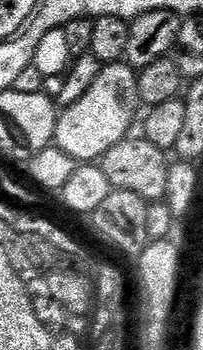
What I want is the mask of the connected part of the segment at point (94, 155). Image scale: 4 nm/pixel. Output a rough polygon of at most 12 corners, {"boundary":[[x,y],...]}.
{"boundary":[[101,67],[60,112],[55,147],[96,162],[129,139],[137,69]]}

